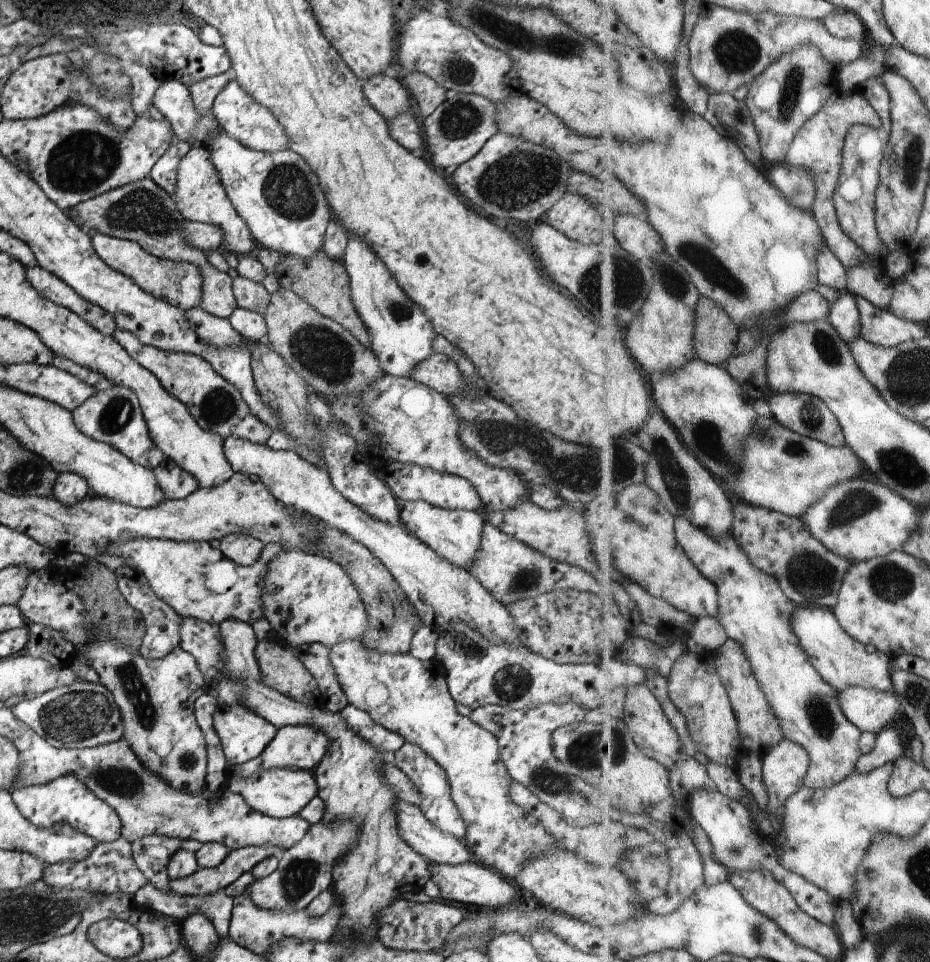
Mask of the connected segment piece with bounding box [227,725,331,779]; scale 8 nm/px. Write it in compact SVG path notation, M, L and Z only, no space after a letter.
M288 725L277 729L276 736L266 745L266 748L253 759L240 766L228 764L230 776L237 779L246 778L254 773L267 771L271 768L289 768L314 772L320 761L326 756L331 740L327 734L314 725Z

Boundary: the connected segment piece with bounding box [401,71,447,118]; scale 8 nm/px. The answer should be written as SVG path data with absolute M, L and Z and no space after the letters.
M416 71L406 72L401 78L409 94L416 99L416 104L424 118L430 116L446 100L447 89L425 74Z

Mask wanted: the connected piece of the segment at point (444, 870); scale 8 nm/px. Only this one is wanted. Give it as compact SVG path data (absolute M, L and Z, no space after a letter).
M470 860L465 863L451 865L448 863L430 863L429 871L431 880L439 888L439 896L446 902L458 902L458 904L470 904L470 906L498 906L507 908L514 905L512 899L517 891L514 882L502 877L489 867Z

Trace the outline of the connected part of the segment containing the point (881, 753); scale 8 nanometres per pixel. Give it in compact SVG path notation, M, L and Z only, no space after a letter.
M888 727L879 734L877 749L868 753L856 765L856 773L868 774L890 763L897 763L904 755L904 740L899 730Z

